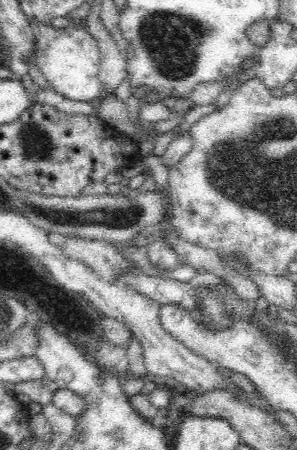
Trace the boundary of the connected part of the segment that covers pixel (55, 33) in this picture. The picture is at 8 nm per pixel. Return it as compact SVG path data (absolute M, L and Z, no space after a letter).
M37 24L36 34L36 65L43 73L51 89L68 100L92 101L103 95L103 84L99 75L100 50L98 42L81 27L53 27L51 24Z

